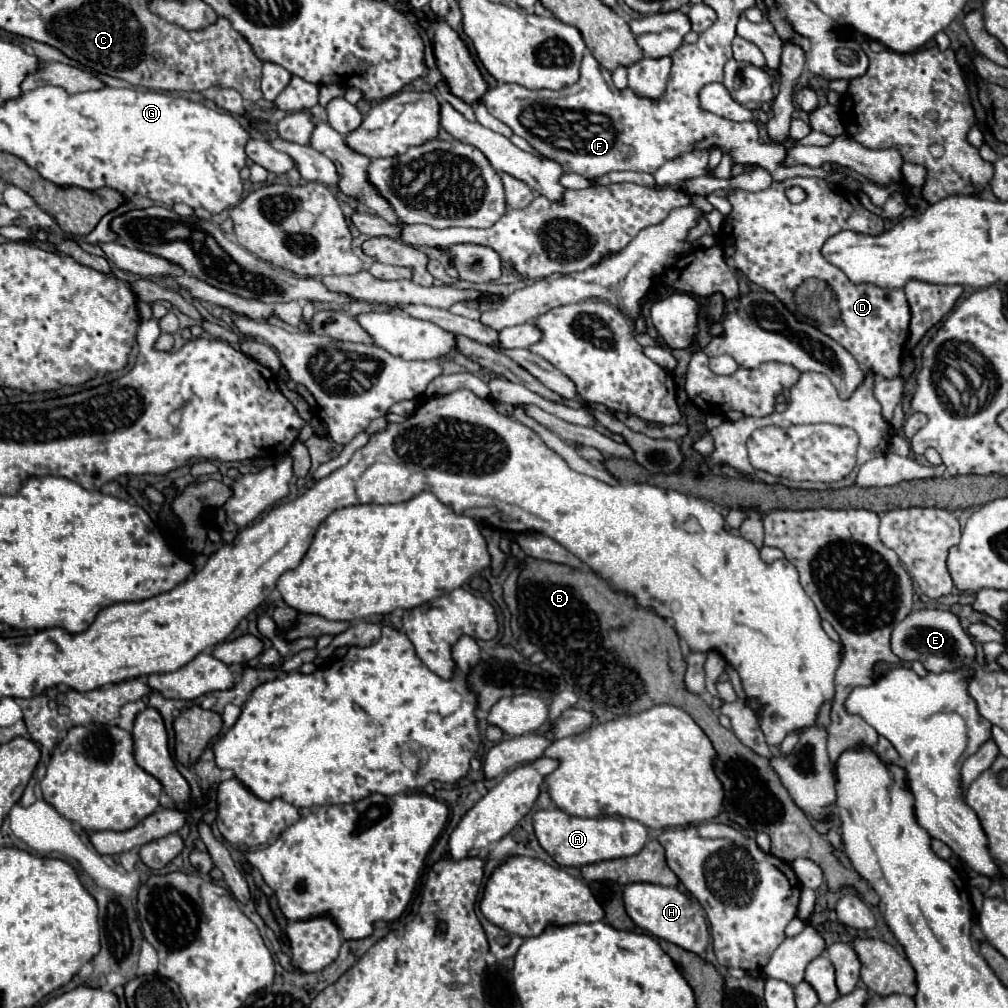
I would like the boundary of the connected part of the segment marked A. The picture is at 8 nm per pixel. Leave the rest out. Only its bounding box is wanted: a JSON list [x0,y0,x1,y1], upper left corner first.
[532,809,648,867]

